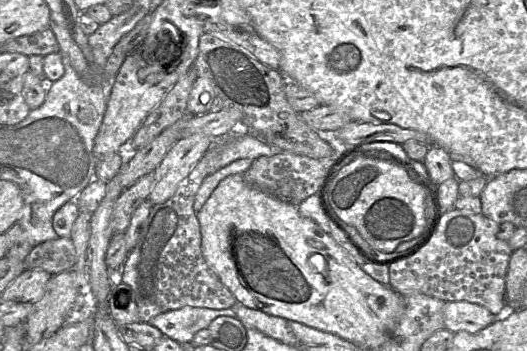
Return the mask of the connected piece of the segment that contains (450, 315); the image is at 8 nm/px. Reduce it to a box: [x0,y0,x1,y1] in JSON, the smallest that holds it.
[443,301,495,334]

